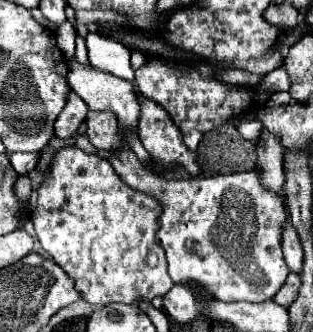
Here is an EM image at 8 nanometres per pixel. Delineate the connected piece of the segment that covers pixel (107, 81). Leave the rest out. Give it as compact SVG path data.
M70 61L68 83L84 99L84 103L92 111L112 111L112 113L116 113L124 139L126 139L126 129L128 127L132 127L136 131L136 123L138 123L138 117L140 117L140 105L138 105L138 99L134 95L132 83L128 83L126 79L114 77L112 73L104 73L104 71L96 69L94 65L82 65L78 61Z

